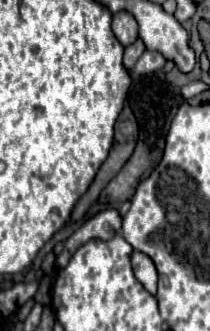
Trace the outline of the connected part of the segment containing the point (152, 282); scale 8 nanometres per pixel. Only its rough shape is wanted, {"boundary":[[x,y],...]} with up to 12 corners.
{"boundary":[[132,252],[134,276],[150,294],[156,294],[158,274],[154,262]]}

